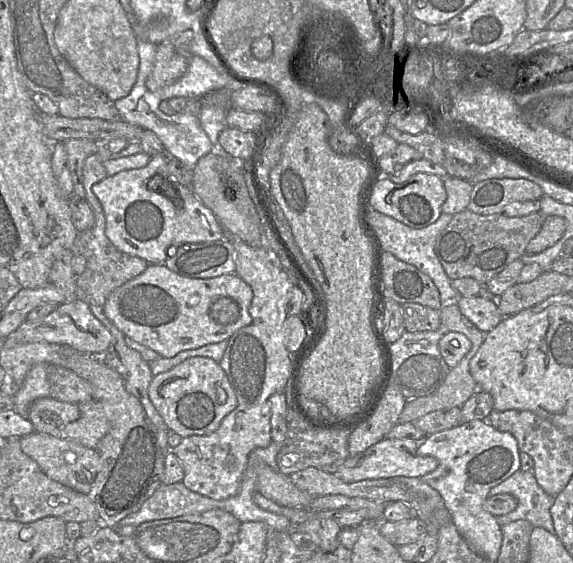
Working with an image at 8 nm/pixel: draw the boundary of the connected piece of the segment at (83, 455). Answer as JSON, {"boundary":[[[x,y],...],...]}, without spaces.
{"boundary":[[[33,432],[21,437],[20,446],[22,451],[31,457],[52,480],[83,494],[90,492],[100,469],[100,455],[96,449],[41,432]]]}

